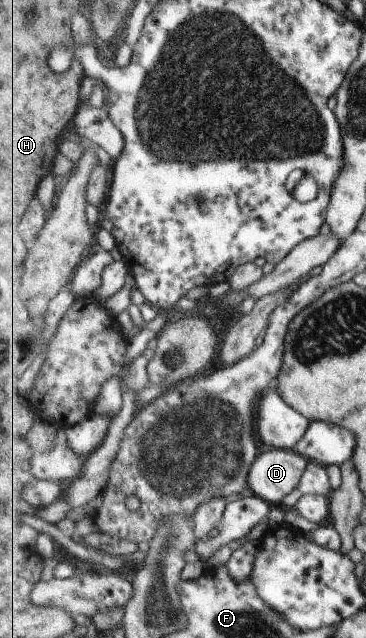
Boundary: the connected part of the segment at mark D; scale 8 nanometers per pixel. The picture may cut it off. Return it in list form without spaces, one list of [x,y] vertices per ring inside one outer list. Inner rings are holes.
[[[264,448],[250,468],[253,493],[274,506],[282,506],[286,495],[298,488],[310,460],[294,449]]]

